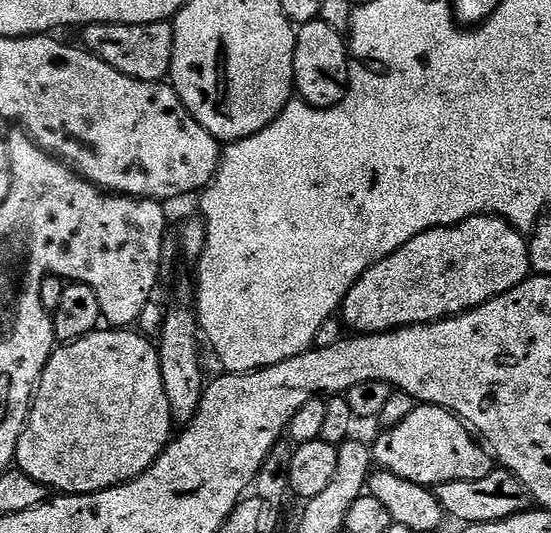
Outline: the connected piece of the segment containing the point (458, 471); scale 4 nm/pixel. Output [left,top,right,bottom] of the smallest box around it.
[373,405,492,488]

